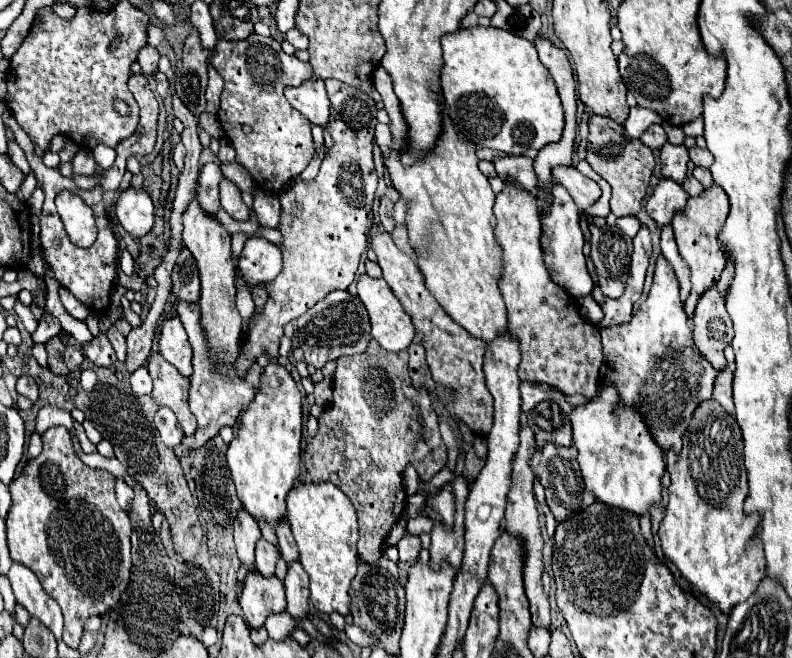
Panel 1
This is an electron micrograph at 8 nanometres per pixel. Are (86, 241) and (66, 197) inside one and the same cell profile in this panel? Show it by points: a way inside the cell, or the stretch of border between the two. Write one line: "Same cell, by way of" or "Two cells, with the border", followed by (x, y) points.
Same cell, by way of (74, 213)

